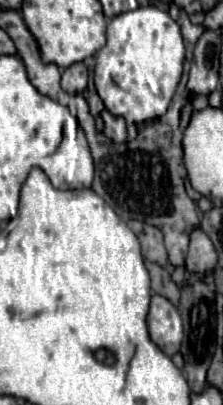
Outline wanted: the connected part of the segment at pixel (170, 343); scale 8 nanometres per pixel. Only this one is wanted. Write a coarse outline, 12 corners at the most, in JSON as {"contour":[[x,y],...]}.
{"contour":[[152,295],[152,341],[174,355],[182,345],[182,317],[162,295]]}

